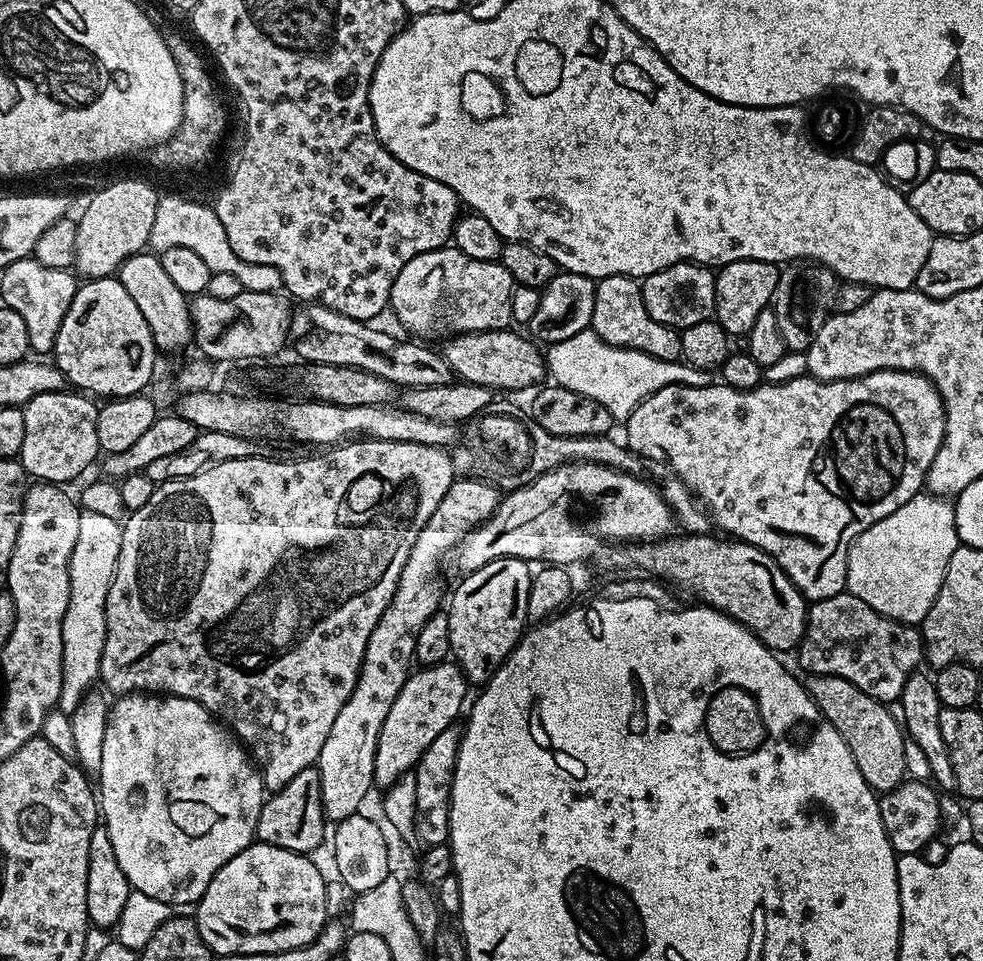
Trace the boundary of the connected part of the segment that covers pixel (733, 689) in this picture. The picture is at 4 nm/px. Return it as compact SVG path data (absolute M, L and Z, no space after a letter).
M720 684L712 696L708 696L708 704L704 704L704 716L700 716L700 732L704 732L704 740L712 744L712 752L716 756L724 756L724 760L748 760L748 756L756 756L756 752L764 752L768 744L788 744L788 748L797 748L802 743L801 737L796 736L802 732L802 726L797 720L792 720L780 736L768 728L768 720L764 720L764 712L760 712L760 696L752 692L752 688L744 688L744 684Z

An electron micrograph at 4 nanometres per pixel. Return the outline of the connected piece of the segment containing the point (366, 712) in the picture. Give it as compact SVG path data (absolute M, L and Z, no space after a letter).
M467 478L453 479L450 490L442 502L438 502L438 510L430 514L430 522L418 534L418 542L410 550L410 558L406 558L406 566L400 575L398 586L394 590L394 598L390 606L378 618L378 626L374 626L374 634L370 634L370 642L366 642L366 654L358 674L358 682L342 710L338 713L334 726L330 726L330 735L322 746L322 754L316 759L315 767L320 772L322 782L322 806L324 815L329 821L337 822L359 813L364 807L364 799L368 791L374 788L374 754L378 750L378 734L382 730L382 722L386 722L386 714L390 714L390 706L394 706L394 698L398 698L398 690L410 675L416 655L416 635L422 626L435 614L441 611L444 596L444 584L440 581L440 567L444 559L449 559L450 553L460 545L462 538L470 534L478 525L485 524L499 506L502 493L494 484L484 480L469 480Z

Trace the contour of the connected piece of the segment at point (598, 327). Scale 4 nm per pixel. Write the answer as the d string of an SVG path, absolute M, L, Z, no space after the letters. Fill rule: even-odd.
M607 276L596 281L596 301L590 327L602 342L610 342L610 346L642 350L642 354L663 360L681 359L680 332L650 318L650 310L646 310L646 302L642 302L640 284L631 276Z

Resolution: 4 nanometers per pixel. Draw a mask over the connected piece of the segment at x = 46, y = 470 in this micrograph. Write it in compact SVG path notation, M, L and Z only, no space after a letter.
M76 390L38 394L23 405L26 435L18 457L25 473L33 481L68 486L101 455L98 446L98 418L95 399Z

